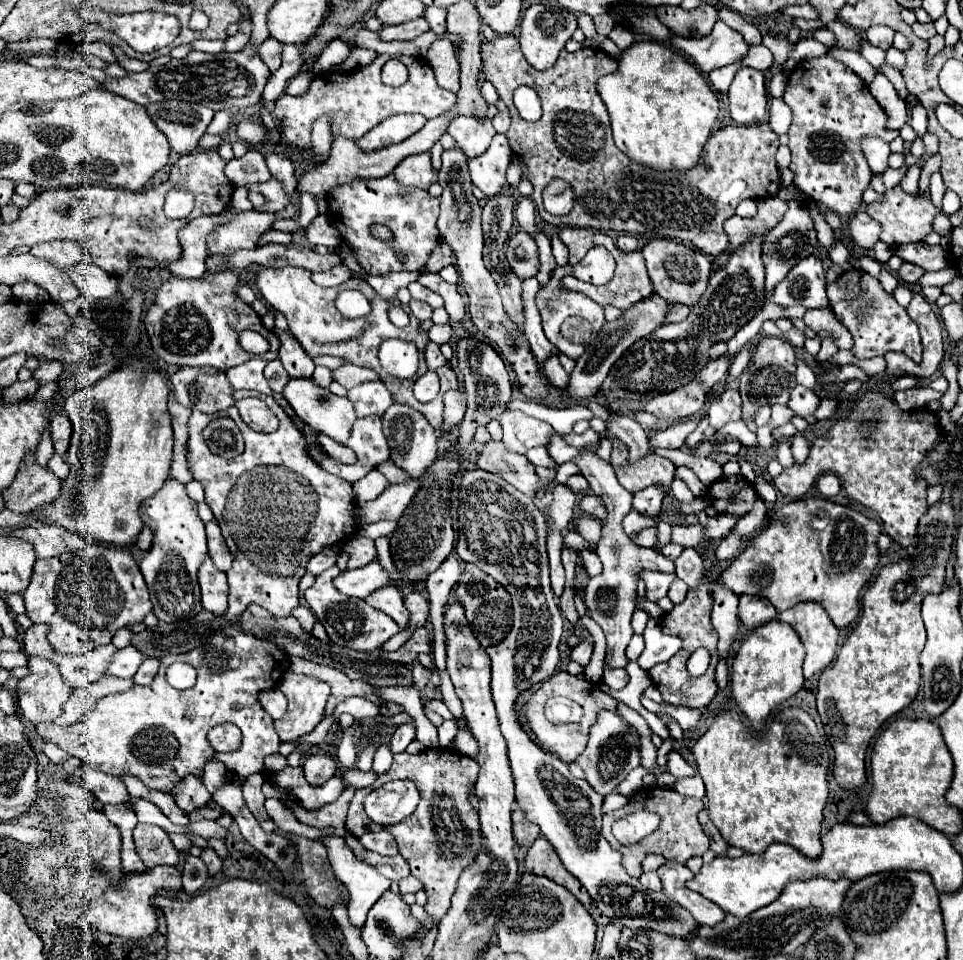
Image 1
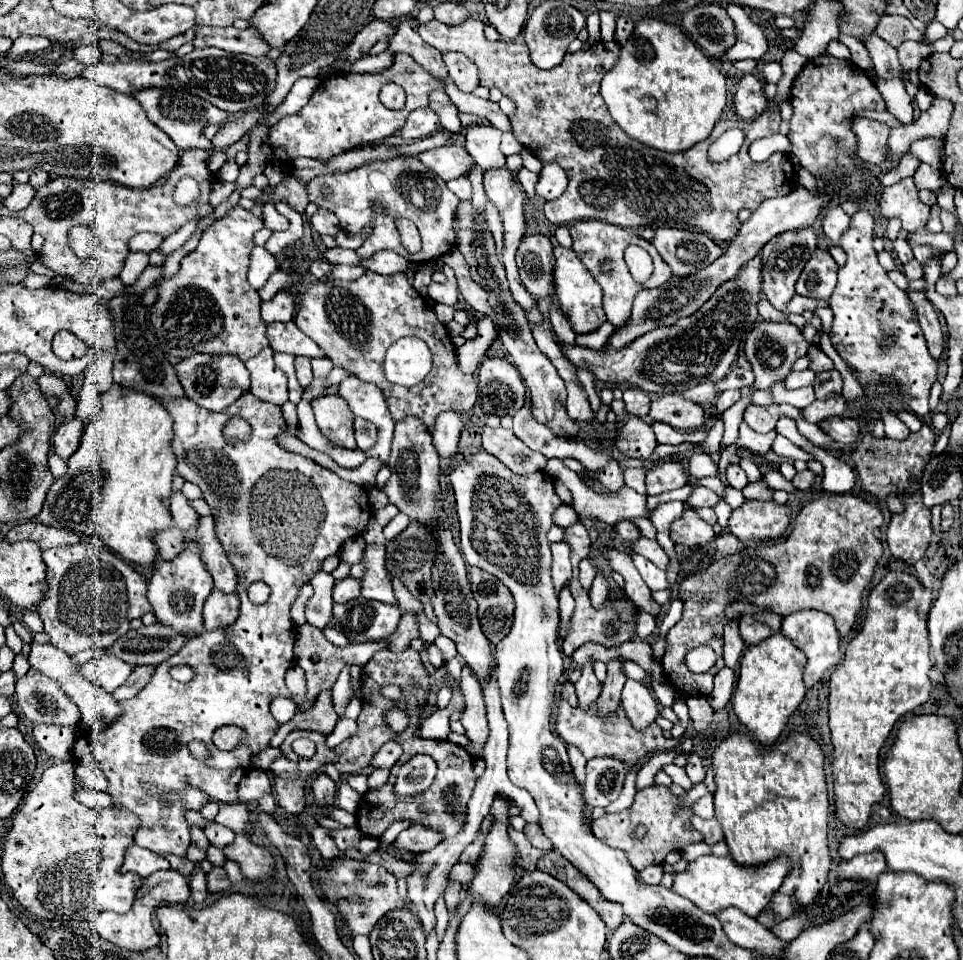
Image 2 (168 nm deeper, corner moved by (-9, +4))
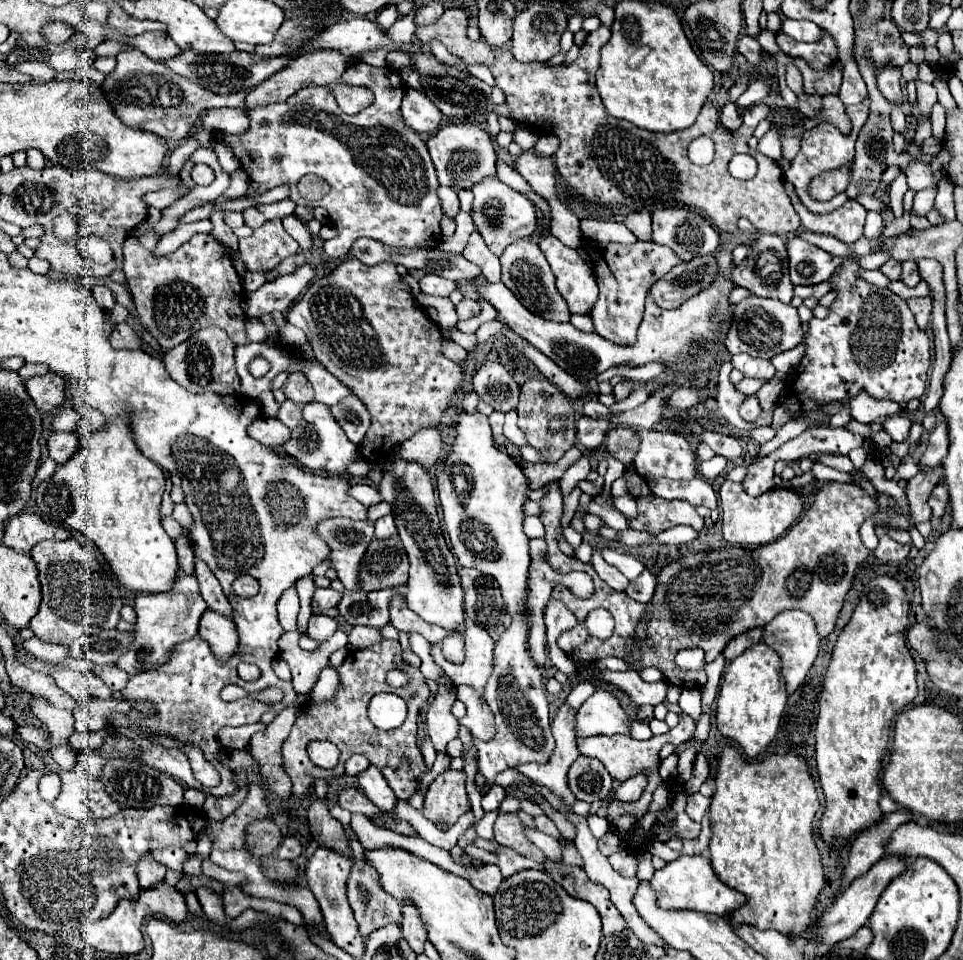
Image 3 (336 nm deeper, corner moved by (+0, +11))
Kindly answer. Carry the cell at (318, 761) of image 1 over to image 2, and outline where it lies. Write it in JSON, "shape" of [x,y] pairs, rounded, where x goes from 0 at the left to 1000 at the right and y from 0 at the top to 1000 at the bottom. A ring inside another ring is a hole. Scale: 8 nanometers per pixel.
{"shape":[[[331,806],[327,813],[325,813],[325,829],[327,829],[327,838],[331,842],[340,842],[340,840],[346,840],[348,838],[348,825],[350,825],[350,819],[348,815],[340,808],[340,806]]]}

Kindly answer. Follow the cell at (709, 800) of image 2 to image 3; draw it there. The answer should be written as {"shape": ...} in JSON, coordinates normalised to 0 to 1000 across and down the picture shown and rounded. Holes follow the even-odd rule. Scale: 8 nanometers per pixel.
{"shape":[[[719,826],[714,830],[714,839],[712,839],[712,847],[721,853],[721,855],[729,855],[731,847],[735,845],[737,841],[737,832],[731,830],[729,826]]]}

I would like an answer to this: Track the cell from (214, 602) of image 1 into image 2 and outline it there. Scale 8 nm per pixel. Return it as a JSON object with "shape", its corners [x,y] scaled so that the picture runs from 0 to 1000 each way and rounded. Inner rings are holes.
{"shape":[[[221,615],[211,633],[213,656],[236,656],[248,642],[248,621],[246,619],[227,619]]]}

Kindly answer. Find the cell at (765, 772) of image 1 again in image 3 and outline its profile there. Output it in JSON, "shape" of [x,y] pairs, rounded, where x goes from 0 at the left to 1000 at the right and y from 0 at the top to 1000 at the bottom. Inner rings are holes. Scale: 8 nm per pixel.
{"shape":[[[754,776],[746,789],[744,826],[737,836],[737,893],[748,918],[775,932],[775,945],[760,949],[762,961],[779,961],[787,968],[806,968],[814,974],[833,974],[841,964],[841,949],[847,945],[847,934],[856,924],[856,903],[845,876],[843,853],[849,845],[849,828],[839,803],[837,791],[827,784],[800,784],[793,795],[773,791],[762,776]]]}

